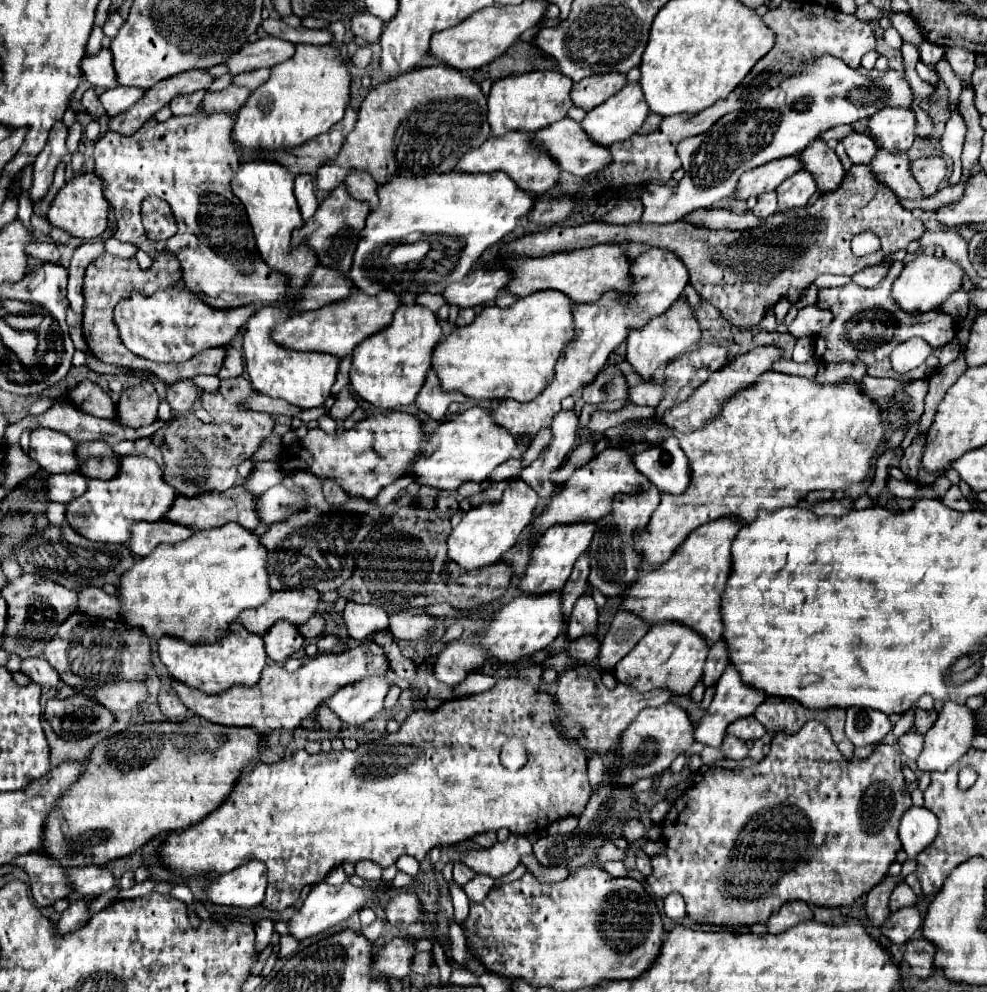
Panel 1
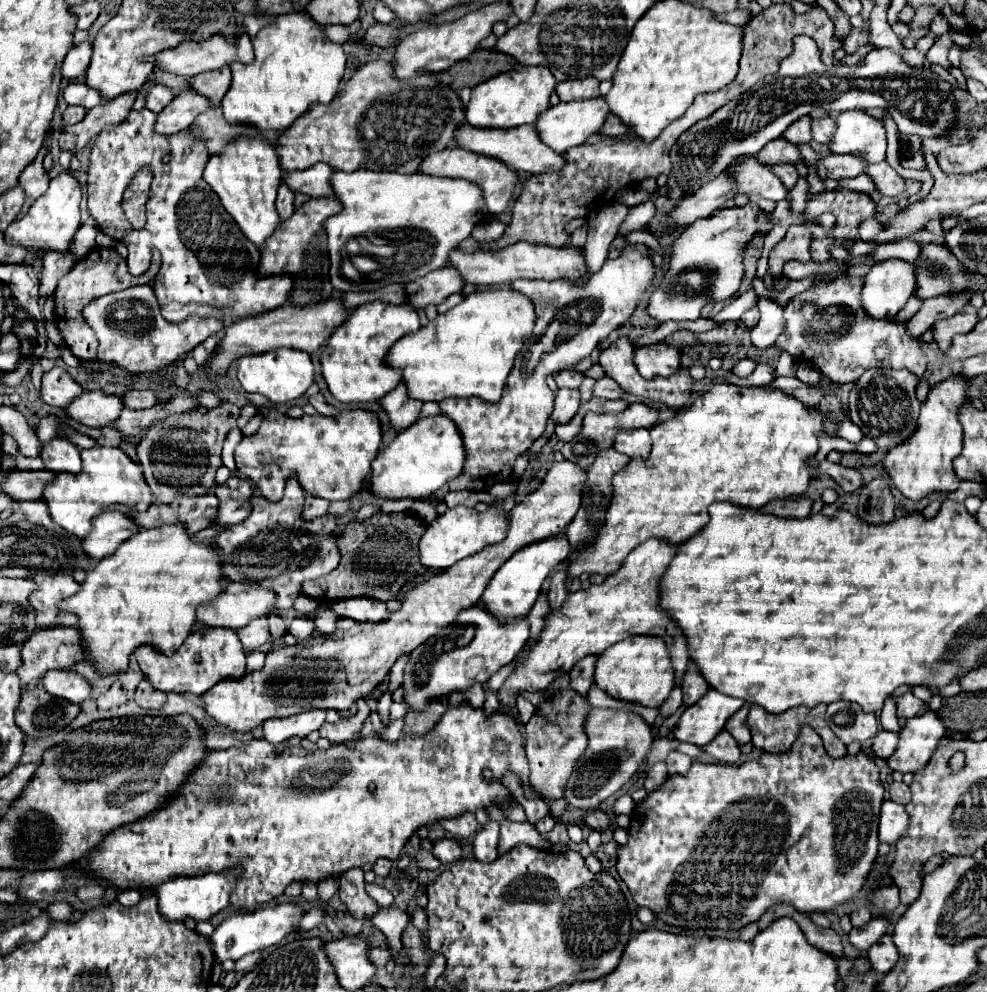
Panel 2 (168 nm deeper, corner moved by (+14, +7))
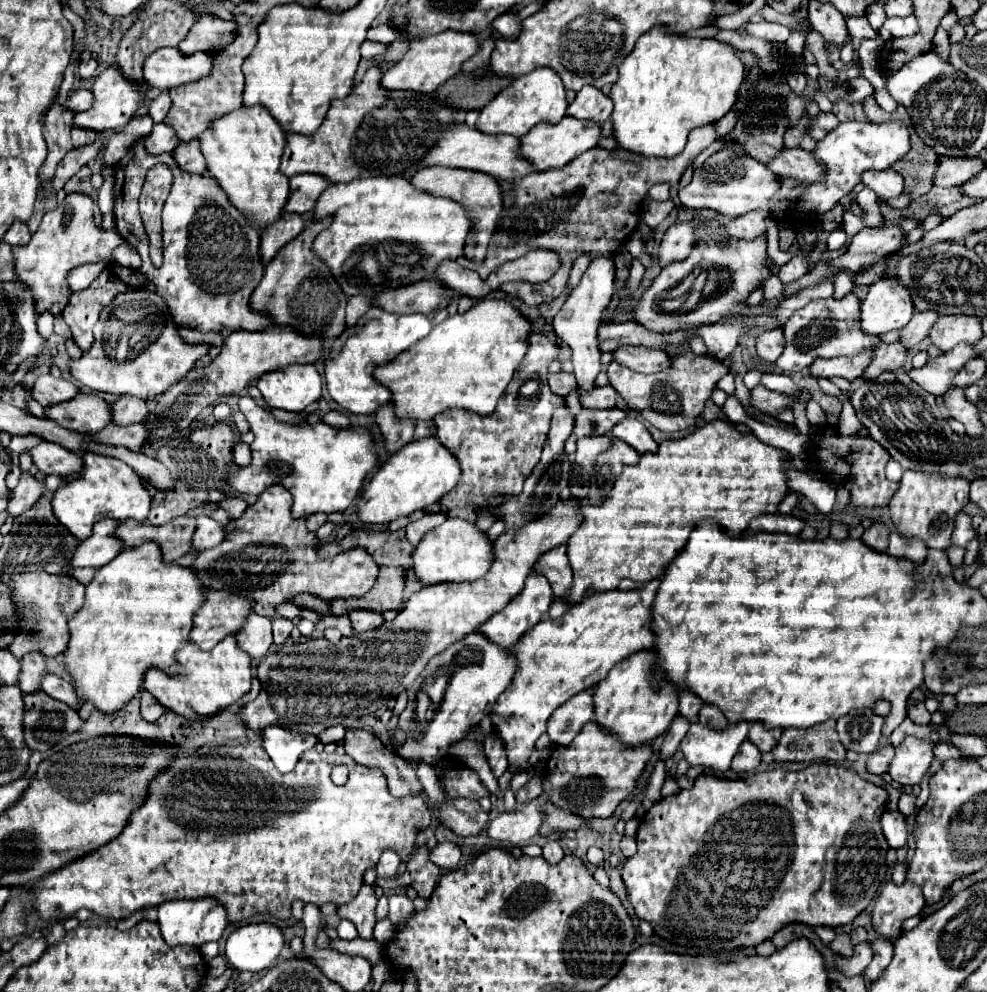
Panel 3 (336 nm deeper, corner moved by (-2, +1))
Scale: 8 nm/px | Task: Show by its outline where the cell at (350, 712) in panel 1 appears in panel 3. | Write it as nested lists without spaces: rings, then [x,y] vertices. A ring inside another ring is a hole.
[[[268,726],[266,730],[262,730],[262,746],[282,774],[292,772],[302,752],[314,748],[316,744],[316,736],[296,734],[280,726]]]

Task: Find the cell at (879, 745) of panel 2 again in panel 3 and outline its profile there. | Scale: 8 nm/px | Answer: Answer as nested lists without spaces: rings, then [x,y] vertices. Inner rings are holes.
[[[882,746],[882,748],[878,748],[874,754],[868,756],[866,770],[872,772],[872,774],[884,774],[888,770],[892,754],[894,754],[894,746]]]

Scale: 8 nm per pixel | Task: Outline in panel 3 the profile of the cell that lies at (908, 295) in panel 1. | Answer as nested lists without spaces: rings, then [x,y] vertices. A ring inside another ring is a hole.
[[[884,278],[884,282],[870,286],[860,310],[862,330],[872,336],[880,336],[890,330],[902,330],[914,316],[912,298],[908,290],[896,282],[896,278]]]

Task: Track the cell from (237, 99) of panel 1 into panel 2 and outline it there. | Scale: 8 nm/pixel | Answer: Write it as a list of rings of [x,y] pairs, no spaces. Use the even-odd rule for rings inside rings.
[[[184,90],[180,92],[172,104],[168,104],[168,108],[164,108],[162,114],[158,114],[158,122],[156,122],[156,132],[160,134],[176,134],[180,130],[186,130],[188,126],[194,124],[194,120],[206,112],[208,108],[212,108],[212,100],[196,94],[192,90]]]

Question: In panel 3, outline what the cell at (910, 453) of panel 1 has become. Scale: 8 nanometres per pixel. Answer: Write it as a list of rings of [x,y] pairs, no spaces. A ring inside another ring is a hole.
[[[876,522],[872,528],[868,528],[868,530],[864,532],[862,542],[864,542],[868,548],[876,550],[876,552],[884,552],[884,550],[888,548],[888,534],[890,534],[890,530],[888,530],[884,524]]]

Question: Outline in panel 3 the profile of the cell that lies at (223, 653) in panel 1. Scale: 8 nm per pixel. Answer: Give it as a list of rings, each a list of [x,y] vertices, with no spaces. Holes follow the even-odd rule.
[[[222,638],[214,650],[202,652],[198,646],[186,644],[176,652],[176,662],[182,666],[182,674],[168,676],[162,670],[148,670],[144,676],[144,688],[170,712],[192,720],[194,716],[214,716],[230,704],[238,702],[252,686],[250,656],[236,646],[236,638]]]

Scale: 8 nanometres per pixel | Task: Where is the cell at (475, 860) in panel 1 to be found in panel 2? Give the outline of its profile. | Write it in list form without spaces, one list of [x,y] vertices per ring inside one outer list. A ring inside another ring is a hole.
[[[442,838],[442,840],[436,840],[434,842],[434,850],[432,854],[442,862],[442,864],[454,864],[458,860],[462,860],[462,854],[464,854],[464,848],[458,840],[454,838]]]

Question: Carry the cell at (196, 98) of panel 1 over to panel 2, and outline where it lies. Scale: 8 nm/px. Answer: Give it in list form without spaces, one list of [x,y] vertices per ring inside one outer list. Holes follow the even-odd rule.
[[[158,84],[158,86],[154,86],[154,88],[148,92],[148,96],[146,96],[146,108],[158,114],[158,112],[162,112],[172,100],[174,100],[172,88]]]

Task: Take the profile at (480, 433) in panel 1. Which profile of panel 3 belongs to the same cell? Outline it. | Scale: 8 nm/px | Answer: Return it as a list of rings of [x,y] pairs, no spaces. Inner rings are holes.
[[[434,436],[410,442],[392,454],[366,484],[356,504],[358,518],[362,524],[388,524],[400,516],[410,516],[412,512],[438,502],[442,494],[456,486],[458,478],[460,466],[456,464],[456,458],[452,458]]]

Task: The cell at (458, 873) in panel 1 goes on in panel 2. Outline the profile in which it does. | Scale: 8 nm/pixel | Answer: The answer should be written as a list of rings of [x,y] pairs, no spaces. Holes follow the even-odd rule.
[[[420,850],[418,854],[416,854],[416,860],[418,860],[418,866],[420,868],[424,868],[424,870],[436,870],[436,868],[440,868],[440,860],[436,860],[430,852],[426,852],[426,850]]]

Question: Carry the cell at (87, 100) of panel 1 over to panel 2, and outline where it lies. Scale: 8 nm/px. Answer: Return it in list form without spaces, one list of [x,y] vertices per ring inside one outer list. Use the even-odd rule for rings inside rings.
[[[68,106],[66,108],[66,112],[64,112],[64,124],[68,126],[68,124],[76,124],[76,122],[80,122],[84,116],[86,116],[86,108],[82,108],[82,106]]]

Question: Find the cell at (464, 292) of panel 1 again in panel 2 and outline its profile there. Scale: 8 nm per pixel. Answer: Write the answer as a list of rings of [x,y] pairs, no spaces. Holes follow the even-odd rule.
[[[444,266],[440,268],[440,272],[430,272],[420,280],[408,282],[404,288],[408,294],[408,304],[412,304],[414,308],[426,308],[428,304],[438,306],[450,294],[462,292],[464,280],[454,266]]]

